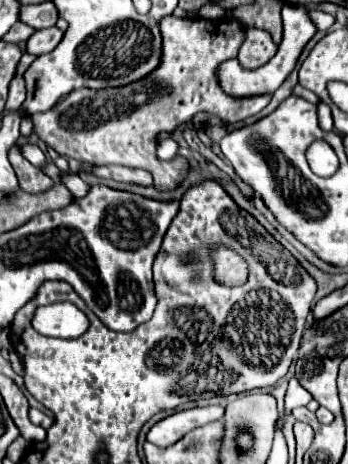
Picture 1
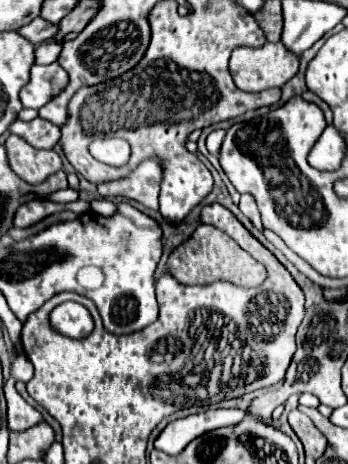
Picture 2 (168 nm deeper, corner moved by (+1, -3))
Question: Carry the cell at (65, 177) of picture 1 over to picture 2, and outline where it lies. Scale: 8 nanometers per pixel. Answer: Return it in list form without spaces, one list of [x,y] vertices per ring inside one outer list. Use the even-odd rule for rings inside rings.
[[[106,198],[92,200],[90,206],[92,206],[92,210],[94,210],[96,214],[100,214],[100,216],[114,216],[114,214],[116,214],[116,204],[112,204],[112,202],[106,200]]]

